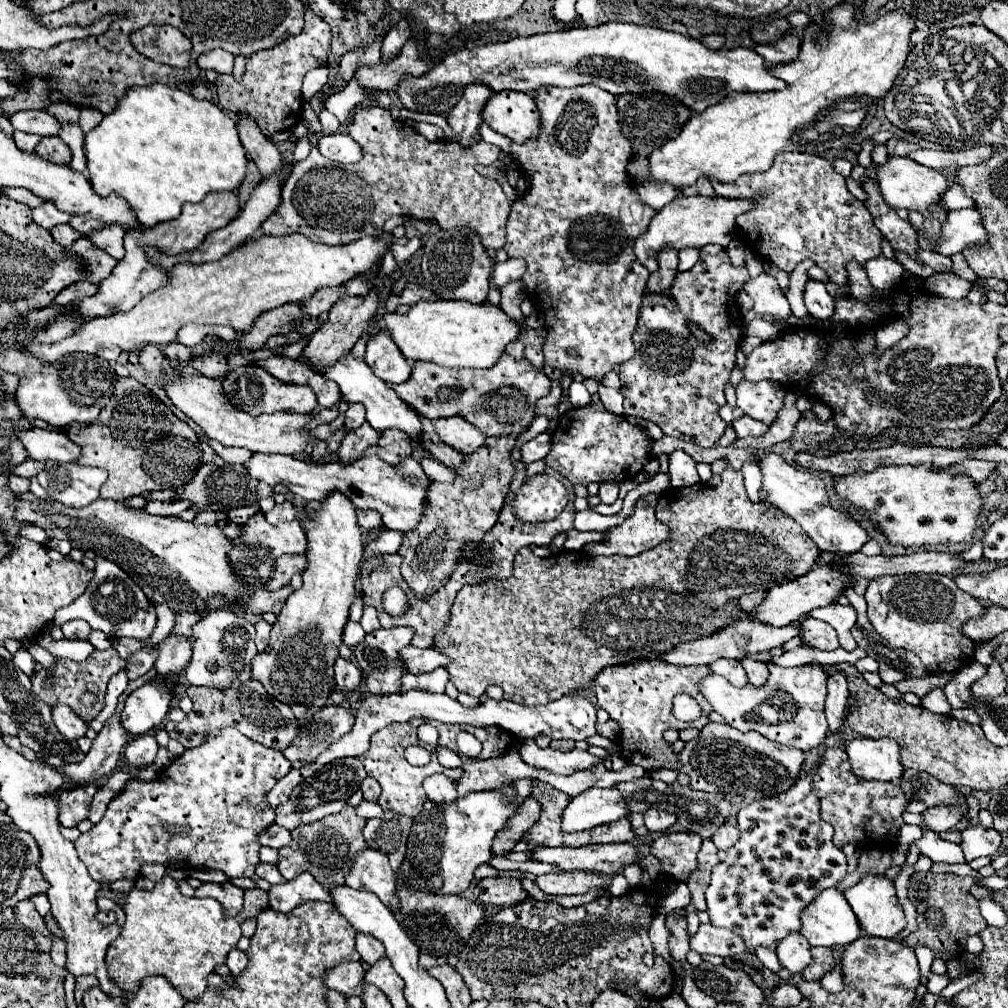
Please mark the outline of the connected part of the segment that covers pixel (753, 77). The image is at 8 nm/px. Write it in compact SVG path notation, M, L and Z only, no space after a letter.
M609 21L597 27L513 37L459 49L449 53L427 75L401 79L395 93L409 111L441 115L447 113L447 107L457 105L465 85L479 81L495 93L505 89L533 93L543 85L577 87L585 83L593 83L611 95L657 91L681 101L693 115L719 103L733 91L773 91L787 87L785 81L767 73L763 57L753 49L713 51L701 41L675 31Z

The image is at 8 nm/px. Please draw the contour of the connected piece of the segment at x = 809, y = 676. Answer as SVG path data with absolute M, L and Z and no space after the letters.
M769 659L769 679L761 689L753 685L735 687L725 677L711 673L701 681L701 693L711 703L713 711L725 717L725 721L739 731L757 731L767 739L791 745L801 751L811 751L819 747L827 737L827 719L825 719L825 697L827 697L827 673L819 663L807 663L801 667L779 667Z

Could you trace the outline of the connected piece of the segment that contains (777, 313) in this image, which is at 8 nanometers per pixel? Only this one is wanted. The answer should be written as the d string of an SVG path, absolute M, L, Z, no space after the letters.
M759 273L755 279L747 279L743 291L755 301L753 311L761 315L773 315L775 319L789 319L791 309L779 283L769 273Z

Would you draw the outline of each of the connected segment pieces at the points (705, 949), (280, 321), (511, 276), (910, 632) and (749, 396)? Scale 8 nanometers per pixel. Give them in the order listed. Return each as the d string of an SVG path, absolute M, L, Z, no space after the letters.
M711 923L699 925L699 931L693 935L689 945L699 955L711 953L711 955L719 955L719 957L731 957L731 955L749 951L749 949L745 949L745 943L741 941L741 937L737 937L733 931L715 927Z
M285 303L255 317L251 331L241 335L235 341L235 347L245 351L259 351L271 337L289 335L291 331L297 331L299 339L307 339L315 333L315 329L321 329L321 325L323 323L315 317L309 317L299 303Z
M509 259L509 261L503 261L503 263L495 265L495 269L493 269L493 281L495 281L497 287L503 287L509 281L521 279L523 273L525 273L525 261L521 261L521 259Z
M939 573L885 575L867 585L867 615L879 637L891 645L913 651L931 673L959 671L973 661L973 641L961 633L961 625L983 613L983 603L961 591L953 577Z
M741 379L741 383L737 385L737 407L743 409L745 415L765 421L767 425L773 423L779 409L783 407L783 397L785 387L773 381L751 383L747 379Z

